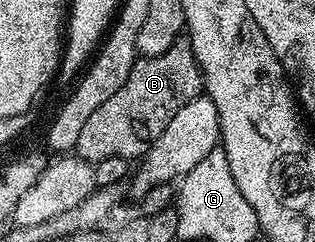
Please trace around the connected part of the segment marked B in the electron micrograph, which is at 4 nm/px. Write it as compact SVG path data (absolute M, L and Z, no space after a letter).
M178 41L163 55L138 58L123 87L96 109L91 119L87 119L83 131L79 131L76 156L90 163L112 157L144 157L153 141L166 130L176 111L200 96L202 89L201 68L188 42Z

